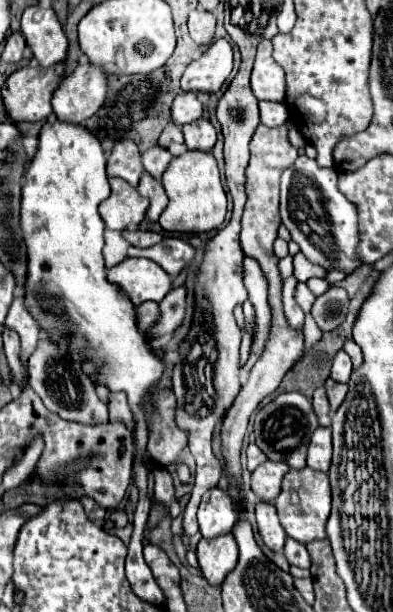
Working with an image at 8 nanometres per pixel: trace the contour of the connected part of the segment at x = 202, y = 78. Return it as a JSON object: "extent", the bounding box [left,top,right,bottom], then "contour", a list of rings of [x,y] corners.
{"extent":[181,39,233,91],"contour":[[[215,39],[201,59],[191,61],[181,77],[183,91],[207,91],[221,89],[233,69],[233,49],[227,39]]]}

